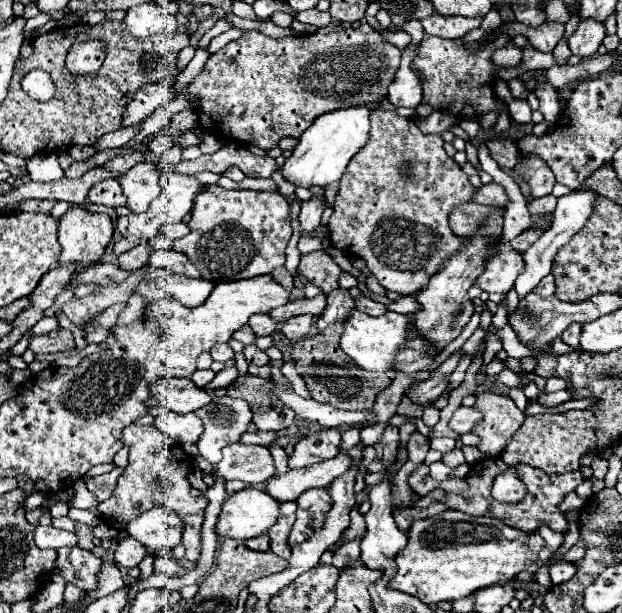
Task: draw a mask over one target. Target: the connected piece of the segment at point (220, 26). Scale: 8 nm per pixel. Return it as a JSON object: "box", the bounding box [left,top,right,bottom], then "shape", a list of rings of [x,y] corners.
{"box":[198,19,232,48],"shape":[[[225,19],[218,20],[215,23],[215,25],[202,36],[202,38],[199,41],[198,47],[199,48],[207,47],[214,37],[218,36],[223,32],[228,31],[231,28],[232,28],[231,23],[229,23]]]}

